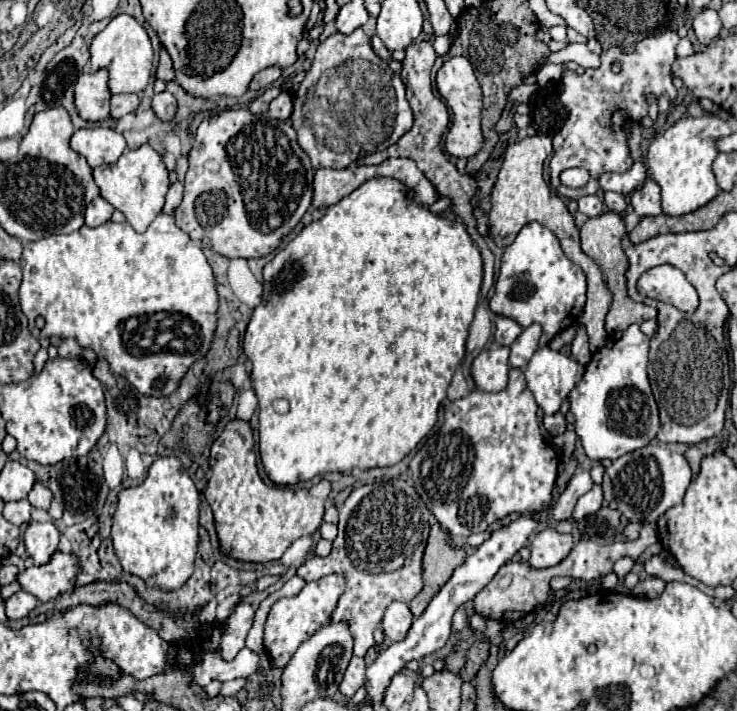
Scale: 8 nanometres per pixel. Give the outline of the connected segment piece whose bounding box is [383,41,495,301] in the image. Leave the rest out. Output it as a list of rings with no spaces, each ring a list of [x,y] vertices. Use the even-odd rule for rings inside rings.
[[[421,41],[421,43],[411,43],[405,49],[405,59],[403,59],[403,69],[401,69],[401,79],[407,87],[407,101],[413,109],[413,127],[395,143],[391,145],[383,157],[409,157],[417,163],[417,167],[423,171],[423,175],[433,183],[435,191],[439,197],[449,197],[451,199],[451,209],[463,219],[469,235],[477,241],[478,249],[483,259],[483,280],[481,285],[481,301],[485,301],[490,289],[495,284],[494,280],[494,255],[489,249],[484,238],[477,232],[477,220],[471,215],[471,197],[475,195],[477,183],[473,177],[463,177],[457,167],[453,167],[449,163],[449,159],[443,155],[439,143],[441,137],[449,125],[449,113],[447,107],[441,99],[437,99],[433,95],[433,87],[431,87],[431,67],[435,63],[435,49],[429,41]]]

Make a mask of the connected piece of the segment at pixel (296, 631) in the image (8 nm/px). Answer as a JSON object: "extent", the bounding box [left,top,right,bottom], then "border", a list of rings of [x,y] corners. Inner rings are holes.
{"extent":[265,575,345,669],"border":[[[327,575],[317,581],[307,583],[301,589],[301,593],[297,593],[293,597],[283,597],[271,607],[267,623],[265,623],[265,649],[271,657],[273,667],[283,669],[289,663],[289,659],[293,657],[293,653],[297,651],[297,647],[329,621],[343,589],[345,589],[343,577]]]}

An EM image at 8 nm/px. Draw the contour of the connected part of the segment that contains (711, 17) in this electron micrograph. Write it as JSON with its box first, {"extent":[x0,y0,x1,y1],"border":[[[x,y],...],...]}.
{"extent":[693,9,721,45],"border":[[[703,9],[703,11],[693,19],[693,29],[695,29],[695,35],[697,35],[699,43],[709,45],[713,39],[719,37],[719,31],[721,31],[721,21],[719,21],[717,11],[713,11],[713,9]]]}

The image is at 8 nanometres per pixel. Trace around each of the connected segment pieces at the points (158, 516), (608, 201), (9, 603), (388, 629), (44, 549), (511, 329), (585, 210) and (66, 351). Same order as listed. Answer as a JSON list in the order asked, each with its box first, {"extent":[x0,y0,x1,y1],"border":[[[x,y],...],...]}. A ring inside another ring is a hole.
[{"extent":[111,457,199,591],"border":[[[159,457],[147,479],[119,493],[111,539],[123,571],[141,577],[149,587],[175,591],[193,573],[199,541],[199,491],[177,457]]]},{"extent":[605,191,627,215],"border":[[[609,191],[605,193],[605,205],[607,205],[609,211],[619,213],[619,215],[627,209],[627,205],[625,205],[625,197],[619,195],[619,193],[609,193]]]},{"extent":[5,591,37,619],"border":[[[17,591],[5,601],[5,611],[9,619],[23,619],[29,615],[31,609],[37,607],[37,599],[27,591]]]},{"extent":[381,601,413,641],"border":[[[393,601],[385,609],[385,617],[381,625],[389,641],[403,641],[411,629],[411,623],[413,623],[413,615],[411,615],[409,605],[403,601]]]},{"extent":[25,521,59,565],"border":[[[31,521],[25,531],[25,547],[29,557],[33,557],[35,565],[43,565],[51,559],[59,545],[59,529],[53,525],[53,521]]]},{"extent":[495,317,521,345],"border":[[[497,317],[495,321],[495,343],[497,345],[511,345],[517,335],[521,333],[521,325],[509,317]]]},{"extent":[579,195,605,217],"border":[[[587,195],[587,197],[581,197],[579,201],[579,211],[585,215],[585,217],[597,217],[605,211],[605,205],[601,201],[599,195]]]},{"extent":[59,339,83,357],"border":[[[63,339],[59,345],[59,357],[81,357],[83,349],[75,339]]]}]

